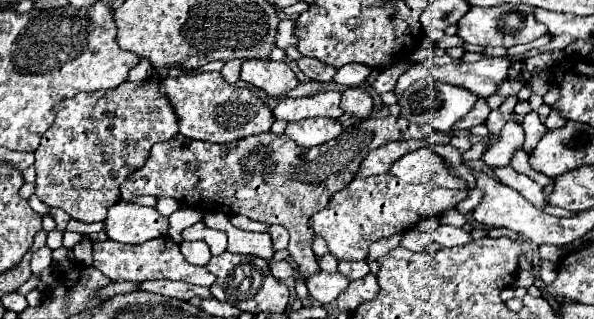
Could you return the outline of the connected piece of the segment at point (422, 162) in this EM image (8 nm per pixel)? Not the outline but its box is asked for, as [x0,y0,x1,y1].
[390,148,466,188]

